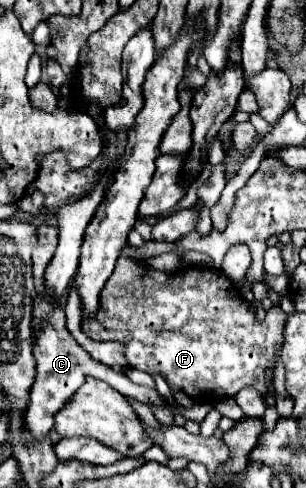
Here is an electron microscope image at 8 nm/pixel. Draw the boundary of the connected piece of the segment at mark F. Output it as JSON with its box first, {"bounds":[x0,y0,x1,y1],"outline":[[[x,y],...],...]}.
{"bounds":[81,257,287,401],"outline":[[[119,257],[109,283],[101,291],[101,309],[95,319],[81,323],[83,331],[95,341],[123,341],[127,347],[127,359],[133,369],[145,373],[159,373],[169,383],[183,389],[195,401],[219,401],[223,397],[235,397],[241,389],[253,387],[263,399],[271,391],[273,369],[283,345],[283,327],[287,313],[273,305],[265,311],[263,319],[257,319],[249,303],[241,299],[237,283],[227,279],[223,271],[207,267],[189,267],[175,273],[149,269],[143,263]]]}

